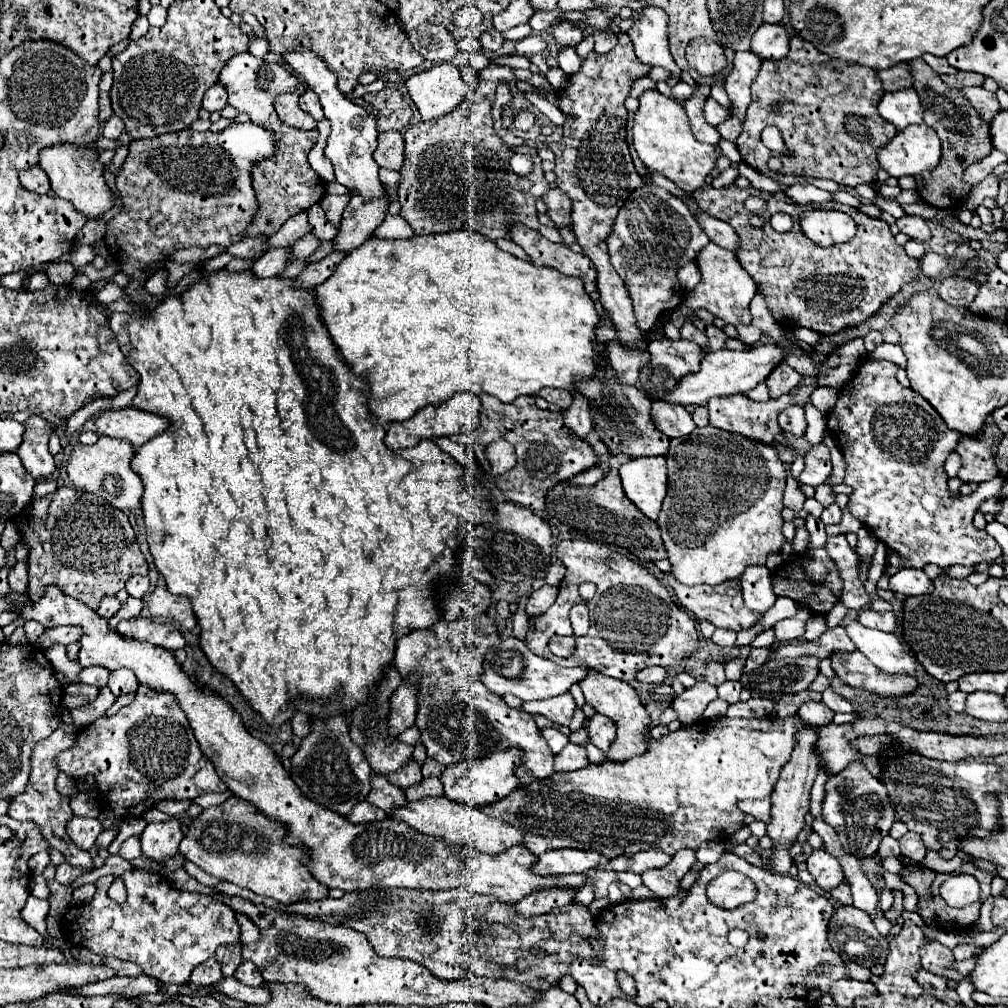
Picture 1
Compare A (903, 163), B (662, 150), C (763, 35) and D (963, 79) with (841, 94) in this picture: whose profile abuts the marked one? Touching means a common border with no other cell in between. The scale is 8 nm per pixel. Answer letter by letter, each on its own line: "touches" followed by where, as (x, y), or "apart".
A: touches (881, 146)
B: touches (738, 151)
C: touches (782, 57)
D: apart

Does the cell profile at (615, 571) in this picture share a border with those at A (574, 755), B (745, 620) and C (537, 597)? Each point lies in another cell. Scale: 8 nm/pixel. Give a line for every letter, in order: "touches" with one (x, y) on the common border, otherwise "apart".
A: apart
B: touches (685, 610)
C: touches (548, 607)

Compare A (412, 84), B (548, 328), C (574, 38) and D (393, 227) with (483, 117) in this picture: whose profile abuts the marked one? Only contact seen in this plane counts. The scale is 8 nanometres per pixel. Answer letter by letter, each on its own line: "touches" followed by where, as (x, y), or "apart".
A: touches (449, 112)
B: touches (457, 229)
C: apart
D: touches (407, 223)

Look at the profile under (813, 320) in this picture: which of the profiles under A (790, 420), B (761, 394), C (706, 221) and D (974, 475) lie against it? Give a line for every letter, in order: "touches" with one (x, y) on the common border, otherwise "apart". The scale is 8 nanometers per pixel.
A: apart
B: apart
C: touches (726, 224)
D: apart

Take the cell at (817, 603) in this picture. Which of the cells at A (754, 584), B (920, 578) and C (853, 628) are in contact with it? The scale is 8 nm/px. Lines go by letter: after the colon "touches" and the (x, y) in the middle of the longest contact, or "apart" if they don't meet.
A: touches (772, 585)
B: apart
C: apart

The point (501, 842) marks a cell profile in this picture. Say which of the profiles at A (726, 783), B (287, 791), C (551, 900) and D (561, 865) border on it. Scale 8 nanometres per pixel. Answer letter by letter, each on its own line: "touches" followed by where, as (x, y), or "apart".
A: touches (503, 821)
B: touches (448, 841)
C: apart
D: apart

